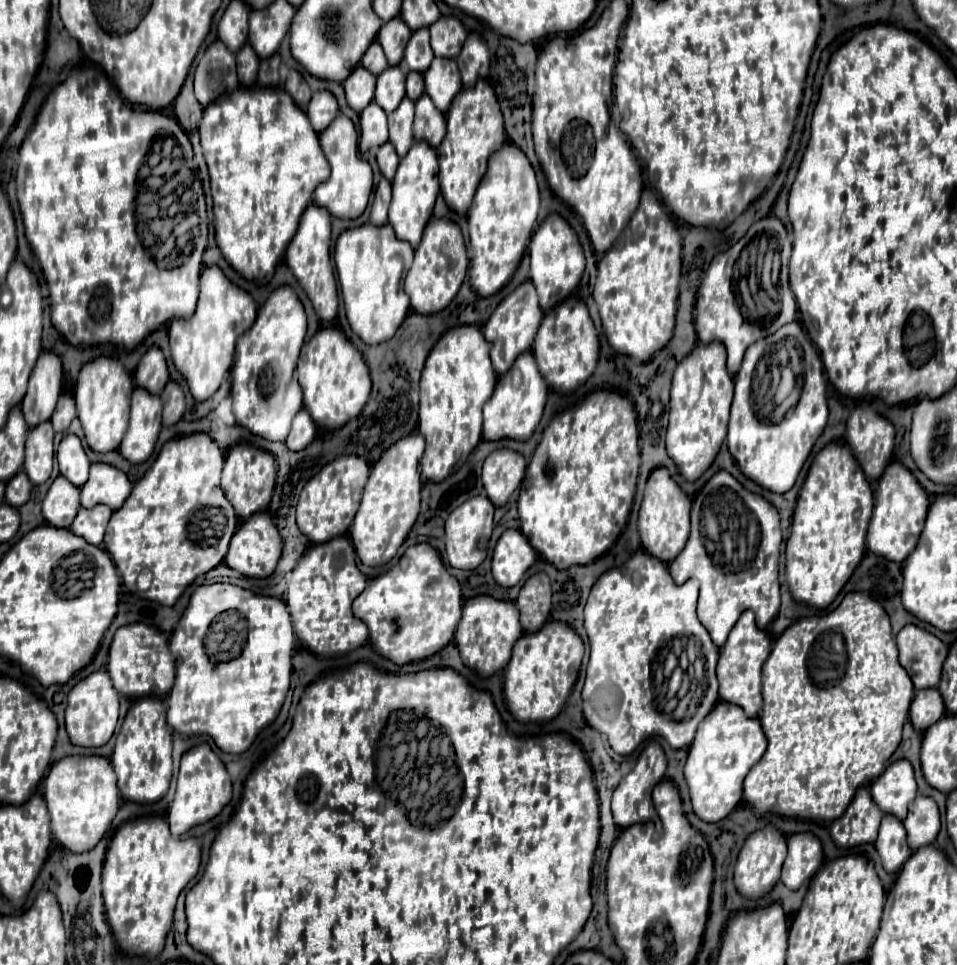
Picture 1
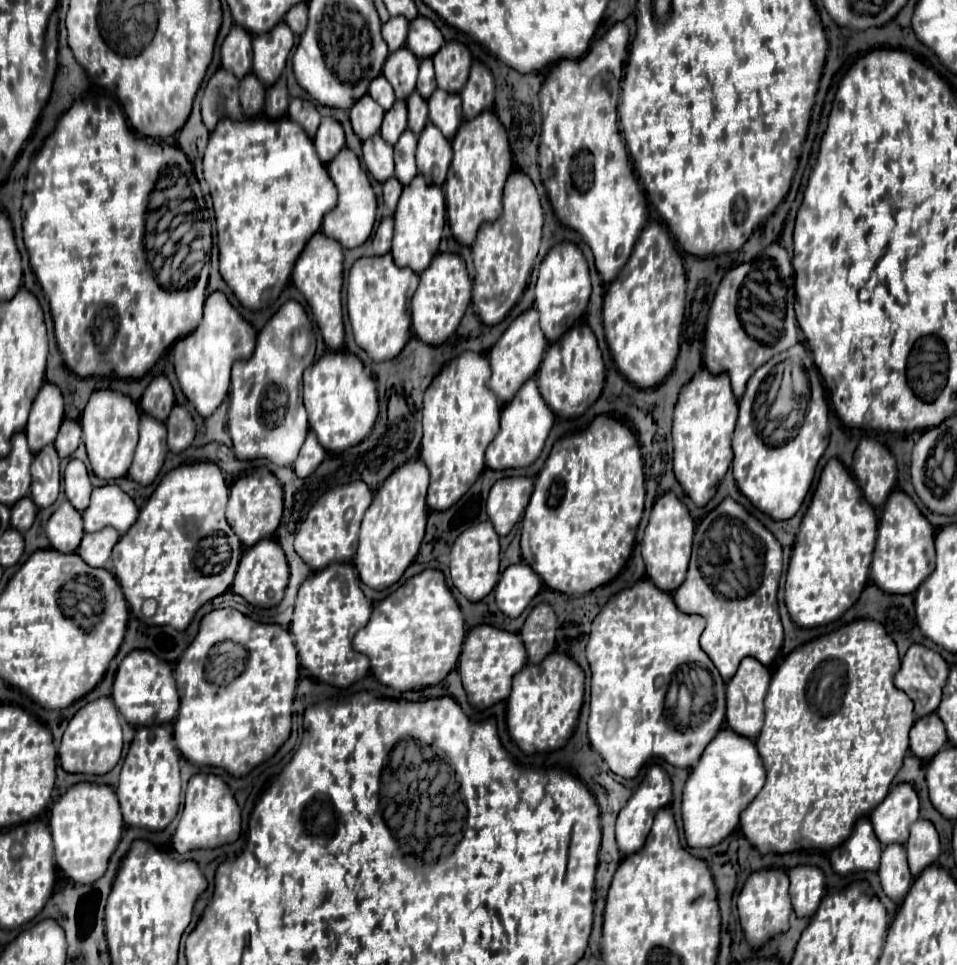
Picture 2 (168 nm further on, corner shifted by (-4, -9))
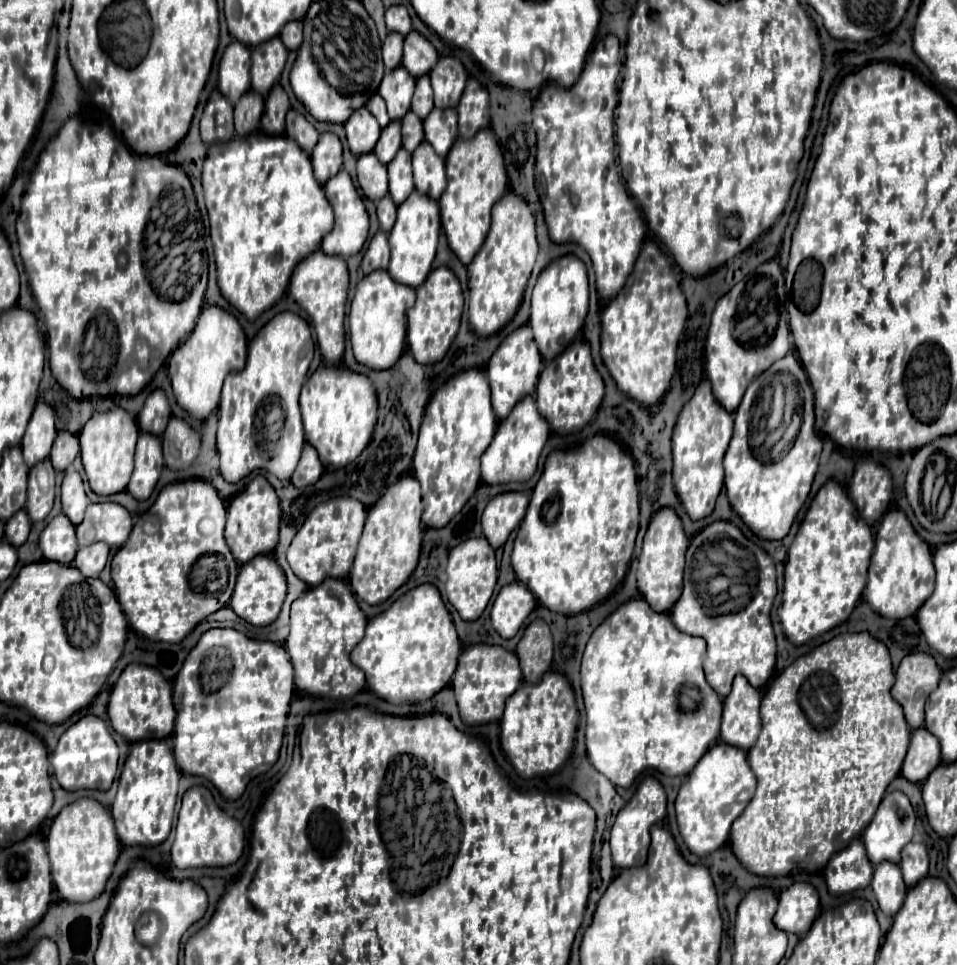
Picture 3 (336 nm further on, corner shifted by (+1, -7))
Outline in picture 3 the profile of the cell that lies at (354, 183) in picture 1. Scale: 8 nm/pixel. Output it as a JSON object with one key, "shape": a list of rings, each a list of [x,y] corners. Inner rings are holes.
{"shape":[[[340,169],[334,177],[330,177],[324,185],[326,197],[334,209],[334,227],[332,231],[326,233],[326,237],[322,239],[322,251],[328,255],[340,255],[340,257],[350,257],[354,253],[358,253],[368,237],[368,211],[366,205],[358,193],[358,189],[352,183],[352,177],[348,175],[348,171]]]}

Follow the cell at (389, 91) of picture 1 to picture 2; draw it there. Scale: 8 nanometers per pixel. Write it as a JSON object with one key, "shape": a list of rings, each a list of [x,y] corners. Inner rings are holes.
{"shape":[[[395,101],[395,105],[385,113],[383,125],[381,125],[381,137],[395,145],[399,141],[399,135],[407,129],[407,105],[403,101]]]}

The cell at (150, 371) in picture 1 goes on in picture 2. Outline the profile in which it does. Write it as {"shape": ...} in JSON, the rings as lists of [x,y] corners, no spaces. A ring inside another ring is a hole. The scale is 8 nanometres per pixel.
{"shape":[[[159,375],[151,381],[151,385],[145,389],[143,399],[139,403],[143,413],[151,415],[153,419],[159,419],[161,423],[167,421],[167,415],[171,413],[173,405],[175,405],[173,387],[171,387],[169,379],[163,375]]]}

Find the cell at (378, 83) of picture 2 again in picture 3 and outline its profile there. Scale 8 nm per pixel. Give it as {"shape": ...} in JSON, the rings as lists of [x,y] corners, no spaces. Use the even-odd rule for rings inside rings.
{"shape":[[[374,93],[374,95],[368,99],[366,107],[368,107],[368,111],[378,119],[380,127],[386,127],[386,125],[388,125],[390,117],[388,117],[388,113],[386,113],[386,103],[384,103],[384,99],[382,99],[378,93]]]}

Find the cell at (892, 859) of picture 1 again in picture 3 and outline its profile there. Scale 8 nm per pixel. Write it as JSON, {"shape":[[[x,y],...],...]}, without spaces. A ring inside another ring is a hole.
{"shape":[[[882,861],[882,865],[874,867],[874,877],[870,883],[880,909],[886,915],[896,915],[896,911],[902,907],[904,895],[906,895],[906,883],[902,881],[900,867],[892,861]]]}

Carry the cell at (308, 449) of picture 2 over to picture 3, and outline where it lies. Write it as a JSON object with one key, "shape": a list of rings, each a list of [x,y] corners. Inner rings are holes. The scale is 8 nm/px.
{"shape":[[[304,443],[300,463],[298,463],[298,467],[296,467],[290,481],[292,481],[294,487],[306,487],[306,485],[312,485],[314,481],[318,481],[322,471],[324,471],[324,467],[322,467],[322,463],[318,459],[316,449],[310,443]]]}

